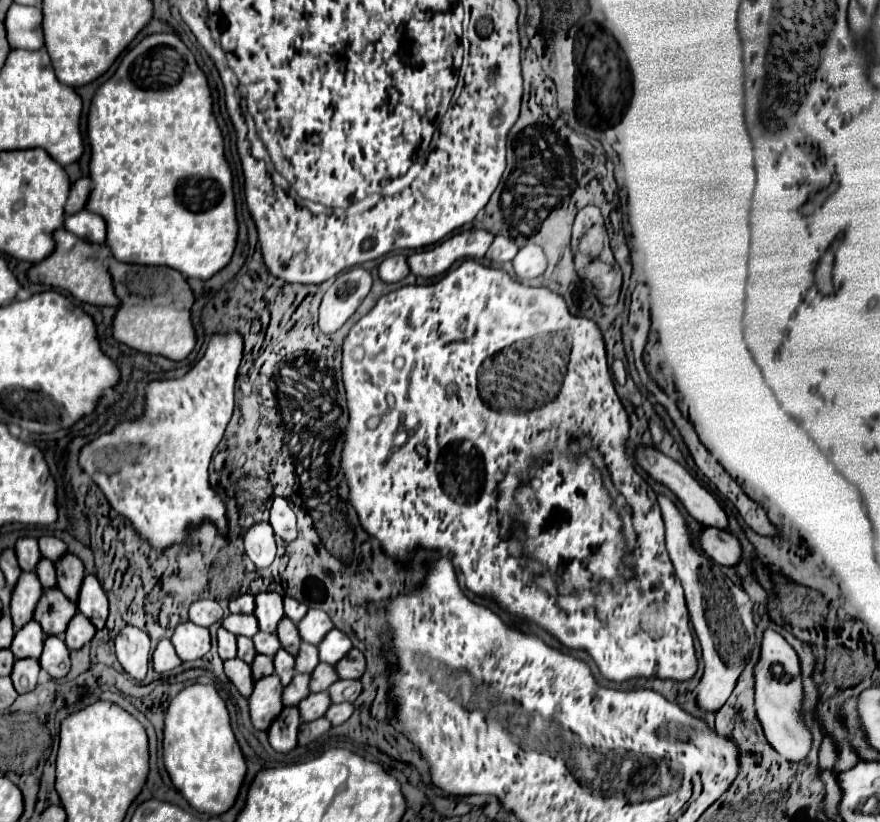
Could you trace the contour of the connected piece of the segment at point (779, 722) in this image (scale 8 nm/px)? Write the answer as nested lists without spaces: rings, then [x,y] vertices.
[[[765,629],[759,649],[759,661],[753,667],[755,677],[755,713],[763,727],[767,743],[787,761],[801,761],[811,747],[811,733],[801,717],[801,671],[791,645],[775,631]]]

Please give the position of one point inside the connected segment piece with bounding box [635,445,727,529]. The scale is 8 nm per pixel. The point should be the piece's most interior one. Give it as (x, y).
(700, 504)

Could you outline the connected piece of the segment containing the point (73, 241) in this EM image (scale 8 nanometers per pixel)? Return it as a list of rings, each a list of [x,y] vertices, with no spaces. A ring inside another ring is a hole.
[[[57,229],[53,233],[53,241],[55,241],[55,249],[51,255],[47,255],[43,261],[35,263],[29,267],[27,271],[27,279],[31,283],[43,283],[49,287],[57,287],[57,289],[65,289],[69,291],[77,301],[81,303],[91,303],[91,305],[109,305],[109,307],[117,307],[117,297],[113,295],[113,285],[105,267],[103,257],[107,257],[107,245],[93,245],[93,243],[85,243],[81,239],[77,239],[75,235],[71,235],[65,229]]]

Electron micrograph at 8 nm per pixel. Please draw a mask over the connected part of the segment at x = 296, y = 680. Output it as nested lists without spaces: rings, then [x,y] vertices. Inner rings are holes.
[[[297,673],[297,675],[291,679],[291,683],[283,689],[283,695],[281,695],[283,705],[285,705],[285,707],[287,707],[287,705],[297,705],[301,699],[305,699],[305,697],[309,695],[307,683],[309,683],[309,675]]]

